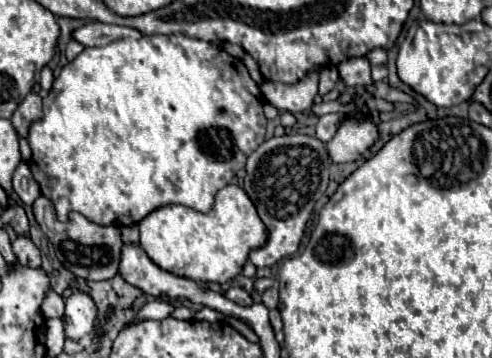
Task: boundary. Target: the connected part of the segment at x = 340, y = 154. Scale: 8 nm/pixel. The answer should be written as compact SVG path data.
M345 118L333 136L333 140L327 142L327 152L333 162L353 162L361 158L361 154L377 140L377 126L371 122L357 122L355 118Z

